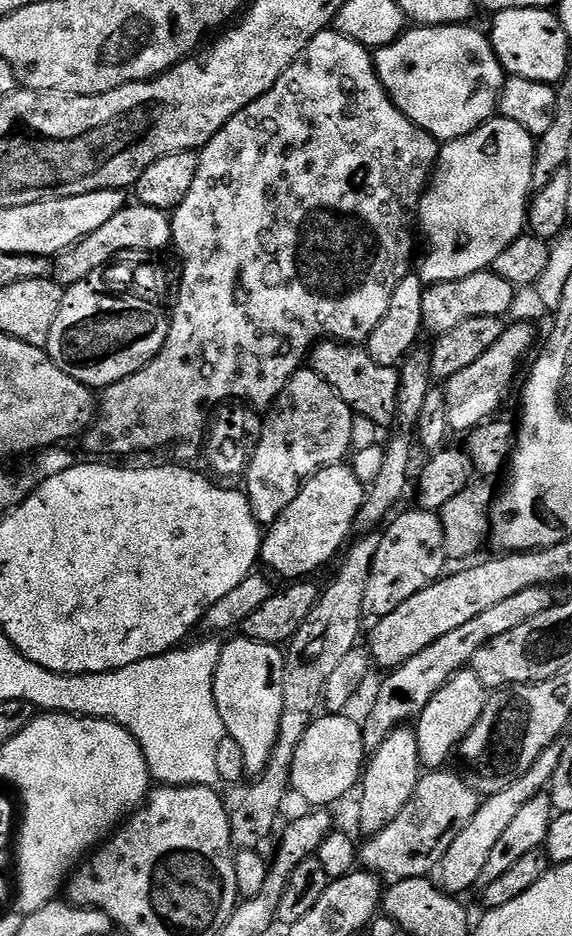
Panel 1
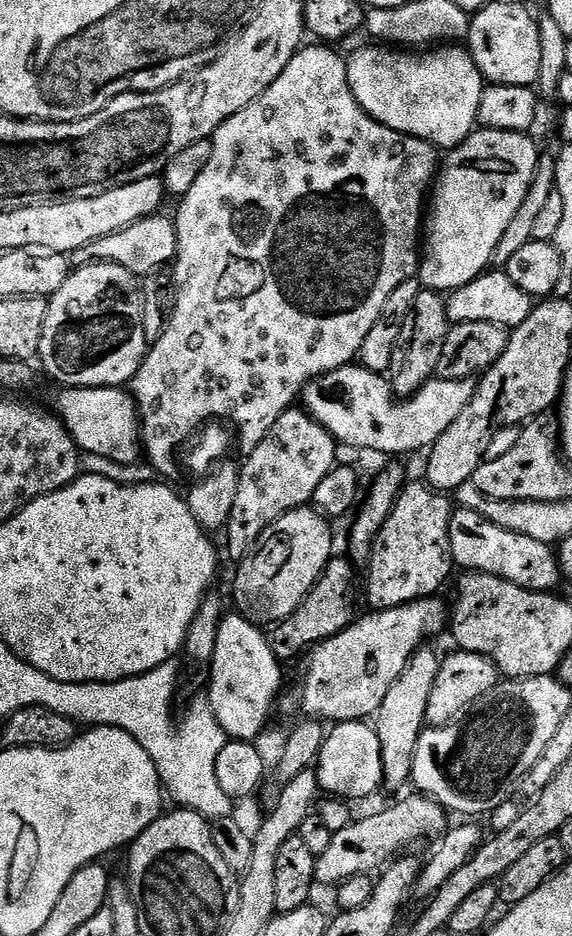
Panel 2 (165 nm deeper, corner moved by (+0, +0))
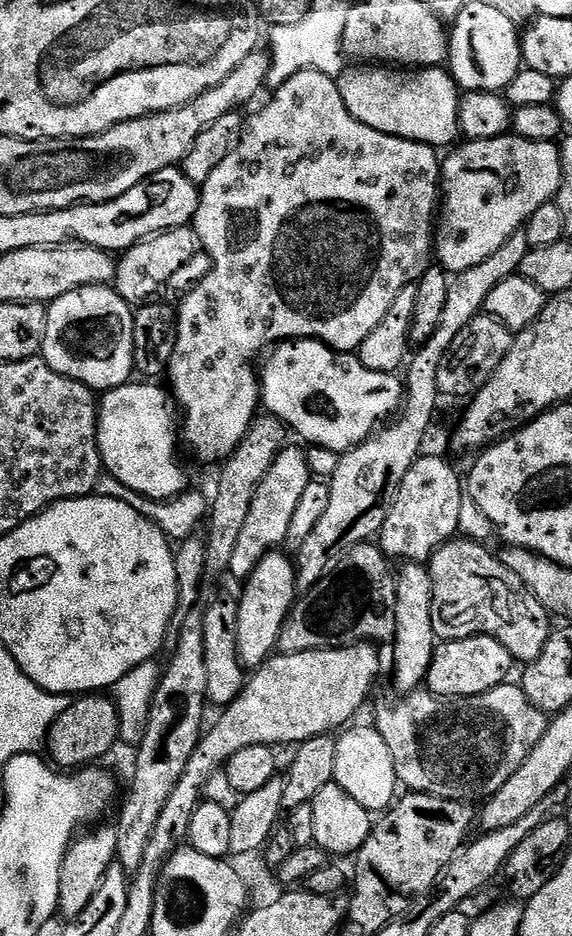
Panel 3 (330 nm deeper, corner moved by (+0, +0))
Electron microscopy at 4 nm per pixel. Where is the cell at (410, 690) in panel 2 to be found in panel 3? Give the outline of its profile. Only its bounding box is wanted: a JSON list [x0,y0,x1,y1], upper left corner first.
[390,562,437,693]

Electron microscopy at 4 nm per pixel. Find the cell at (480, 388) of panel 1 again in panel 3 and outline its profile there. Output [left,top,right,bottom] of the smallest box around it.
[259,340,406,453]

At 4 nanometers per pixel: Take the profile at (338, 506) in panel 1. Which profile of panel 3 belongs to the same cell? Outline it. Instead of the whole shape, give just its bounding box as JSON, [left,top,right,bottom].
[236,550,298,670]

